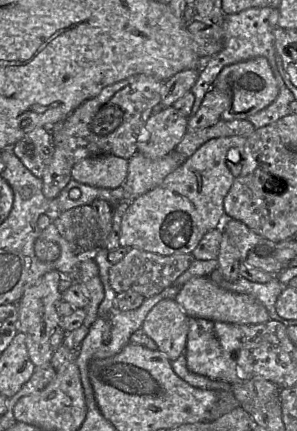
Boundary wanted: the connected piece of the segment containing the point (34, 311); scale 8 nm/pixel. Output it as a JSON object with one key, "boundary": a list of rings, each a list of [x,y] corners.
{"boundary":[[[52,270],[44,274],[33,286],[28,288],[16,304],[19,313],[17,322],[18,332],[25,334],[25,343],[30,360],[35,367],[50,365],[54,350],[49,339],[52,332],[60,325],[61,317],[57,312],[57,306],[62,300],[59,291],[59,282],[62,274]]]}

